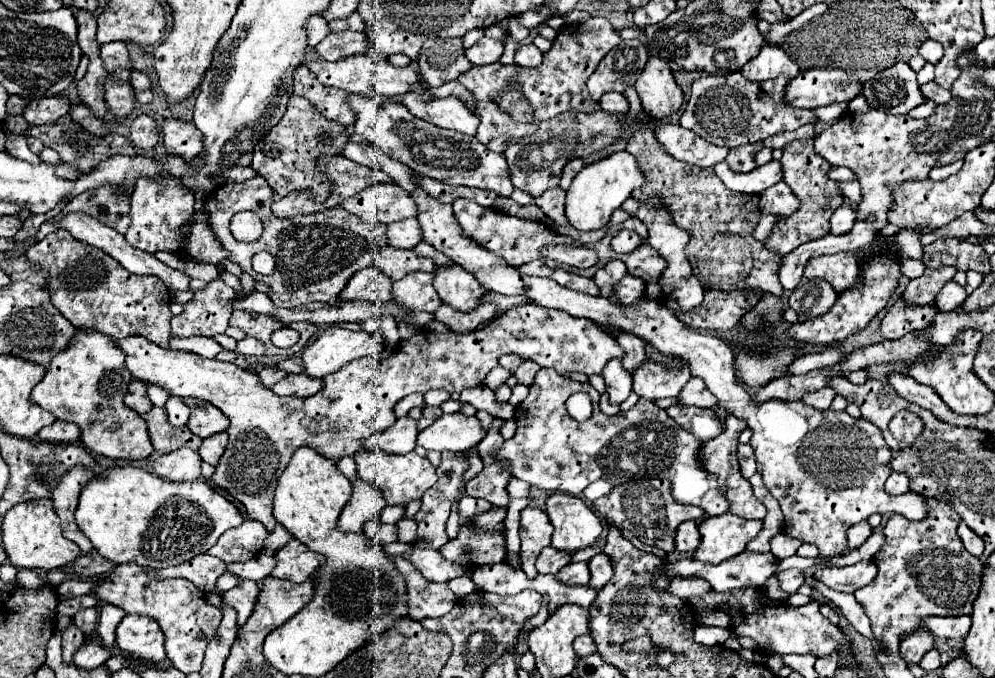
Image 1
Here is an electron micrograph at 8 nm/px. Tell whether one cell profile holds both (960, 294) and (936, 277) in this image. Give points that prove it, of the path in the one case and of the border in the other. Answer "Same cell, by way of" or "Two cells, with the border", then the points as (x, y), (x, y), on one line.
Two cells, with the border (934, 304), (935, 296), (937, 296), (937, 294), (941, 291), (941, 288), (943, 288), (943, 286), (945, 286), (945, 284), (949, 280), (953, 279)

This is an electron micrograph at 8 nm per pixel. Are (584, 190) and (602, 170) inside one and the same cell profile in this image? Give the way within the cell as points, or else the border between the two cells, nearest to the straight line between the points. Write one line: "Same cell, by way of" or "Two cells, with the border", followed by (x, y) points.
Same cell, by way of (596, 182)

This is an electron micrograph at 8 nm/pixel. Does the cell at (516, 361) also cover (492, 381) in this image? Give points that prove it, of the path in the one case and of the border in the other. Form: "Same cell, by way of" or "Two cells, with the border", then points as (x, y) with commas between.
Two cells, with the border (498, 365), (501, 365), (503, 368), (505, 368), (505, 370), (509, 370), (509, 372), (512, 372), (513, 374)

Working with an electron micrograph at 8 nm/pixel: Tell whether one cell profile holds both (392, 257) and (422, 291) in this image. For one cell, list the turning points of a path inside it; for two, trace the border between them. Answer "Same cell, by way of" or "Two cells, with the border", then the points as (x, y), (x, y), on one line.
Two cells, with the border (392, 281), (400, 280), (401, 278), (404, 278), (409, 272), (414, 271), (425, 271), (428, 273), (433, 273)

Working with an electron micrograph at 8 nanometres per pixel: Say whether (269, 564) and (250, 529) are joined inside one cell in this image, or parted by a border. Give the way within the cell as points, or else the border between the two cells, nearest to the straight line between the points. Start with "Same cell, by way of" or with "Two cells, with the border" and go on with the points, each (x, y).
Two cells, with the border (228, 565), (231, 565), (232, 563), (241, 563), (247, 562), (247, 560), (252, 560), (253, 558), (255, 558), (255, 556), (258, 556), (262, 551)

